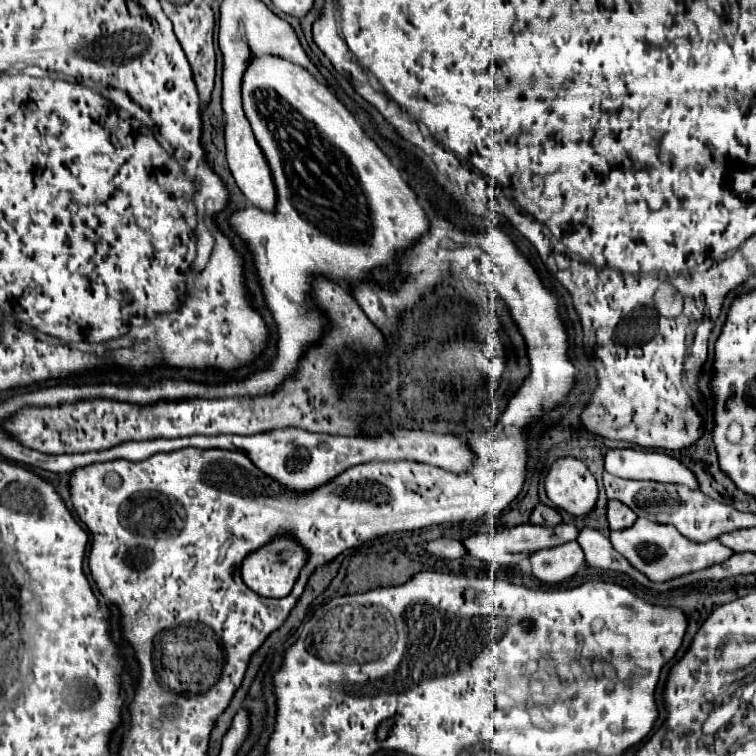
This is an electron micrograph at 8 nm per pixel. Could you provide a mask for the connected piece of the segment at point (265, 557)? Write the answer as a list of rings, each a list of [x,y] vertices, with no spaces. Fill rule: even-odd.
[[[275,539],[273,543],[265,545],[263,549],[257,549],[251,553],[241,567],[241,577],[249,589],[259,593],[261,597],[285,597],[289,589],[293,589],[293,583],[299,575],[299,569],[303,567],[307,559],[307,553],[289,539]]]

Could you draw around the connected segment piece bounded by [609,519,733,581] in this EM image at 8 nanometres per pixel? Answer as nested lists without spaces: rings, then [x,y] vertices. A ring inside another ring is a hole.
[[[637,519],[629,529],[611,531],[609,541],[613,549],[617,549],[617,553],[621,553],[635,569],[645,573],[651,581],[667,581],[667,579],[679,577],[681,573],[691,573],[695,569],[721,563],[733,553],[731,549],[723,547],[717,539],[695,543],[695,541],[689,541],[687,537],[681,537],[681,533],[673,529],[671,525],[657,525],[645,519]]]

